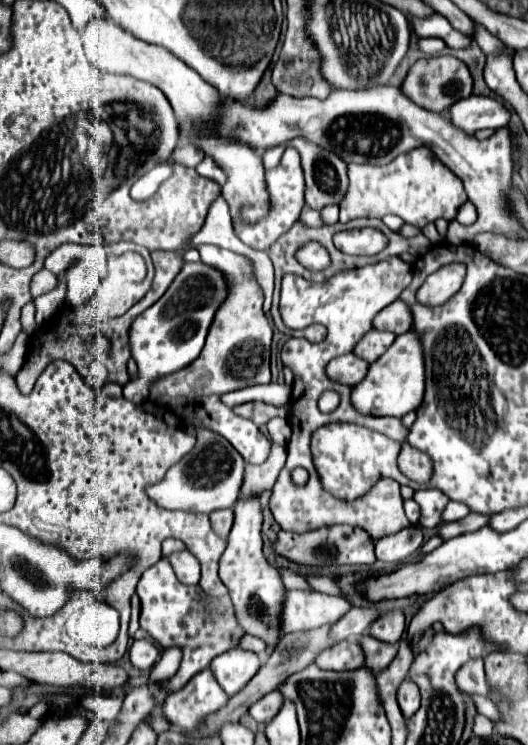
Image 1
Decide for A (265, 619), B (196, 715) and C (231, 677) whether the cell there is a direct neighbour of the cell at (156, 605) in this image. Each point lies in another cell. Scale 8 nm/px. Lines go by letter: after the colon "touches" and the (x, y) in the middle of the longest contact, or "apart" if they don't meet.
A: touches (235, 614)
B: touches (181, 689)
C: touches (223, 653)

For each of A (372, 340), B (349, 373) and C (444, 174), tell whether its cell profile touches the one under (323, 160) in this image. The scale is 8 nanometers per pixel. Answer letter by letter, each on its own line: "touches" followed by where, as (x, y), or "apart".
A: apart
B: apart
C: touches (347, 184)

